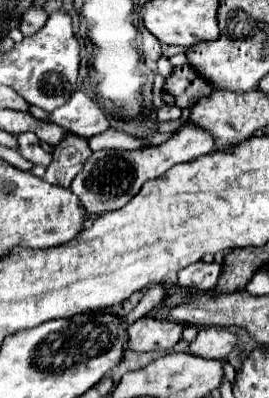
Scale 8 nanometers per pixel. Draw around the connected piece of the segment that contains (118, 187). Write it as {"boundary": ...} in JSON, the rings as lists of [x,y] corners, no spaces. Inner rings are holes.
{"boundary":[[[184,126],[176,136],[168,138],[160,146],[148,146],[144,150],[132,150],[132,152],[130,150],[92,152],[92,156],[84,162],[80,170],[80,178],[74,180],[74,194],[78,196],[78,200],[82,202],[88,214],[110,212],[128,204],[140,192],[142,184],[148,182],[150,178],[158,178],[174,164],[192,162],[198,156],[204,156],[212,150],[216,150],[216,144],[210,138],[210,134],[206,134],[206,130],[198,126]]]}

